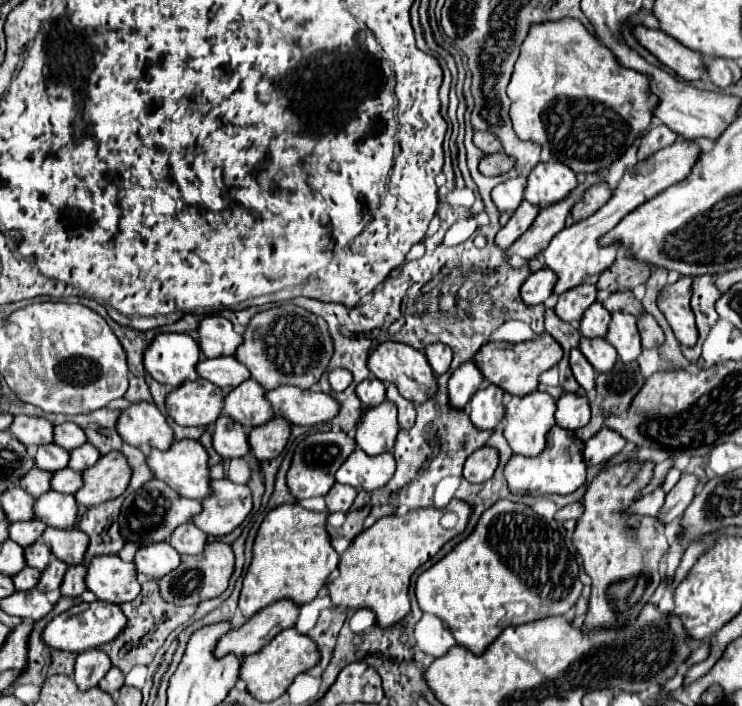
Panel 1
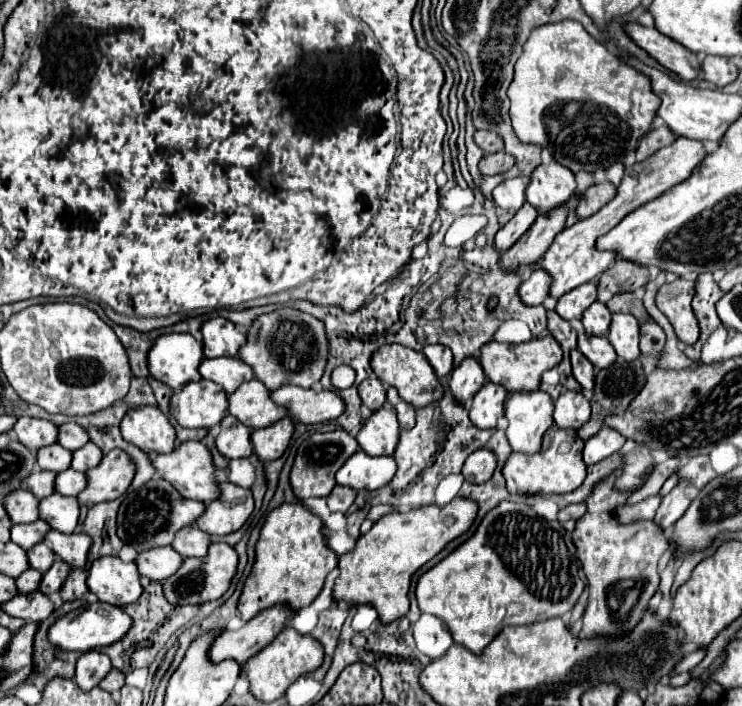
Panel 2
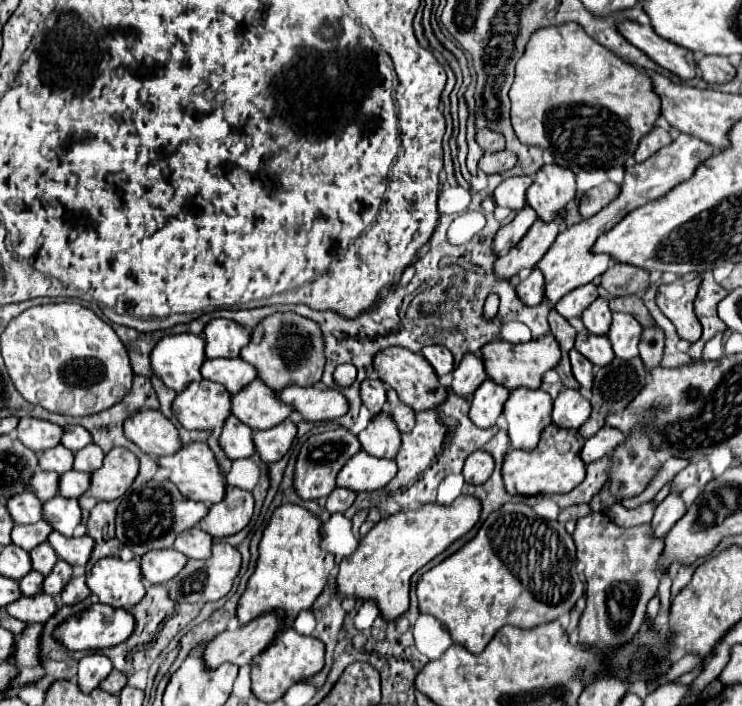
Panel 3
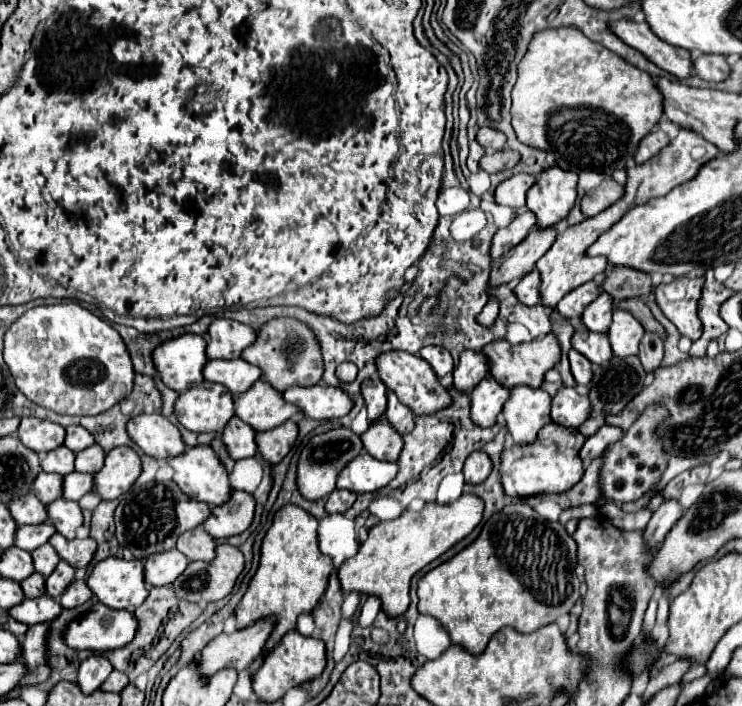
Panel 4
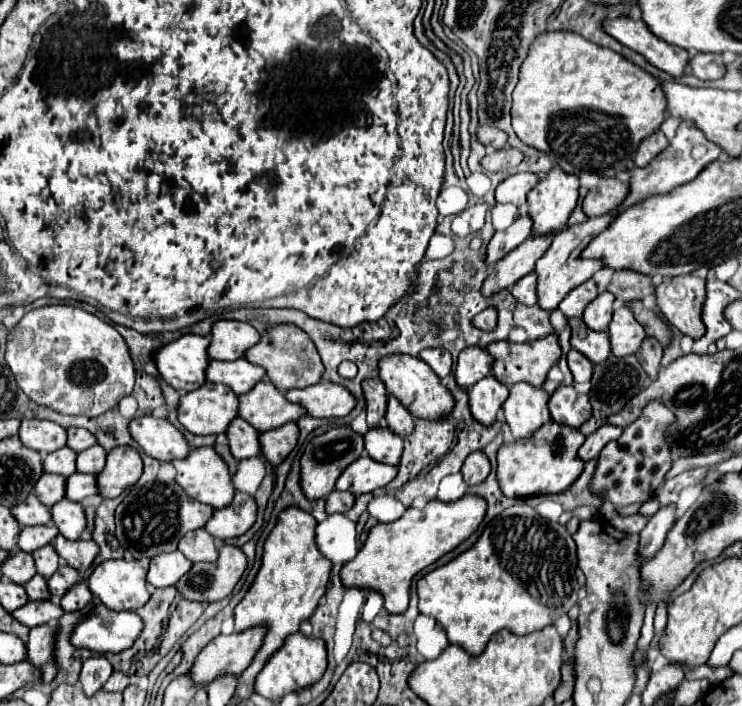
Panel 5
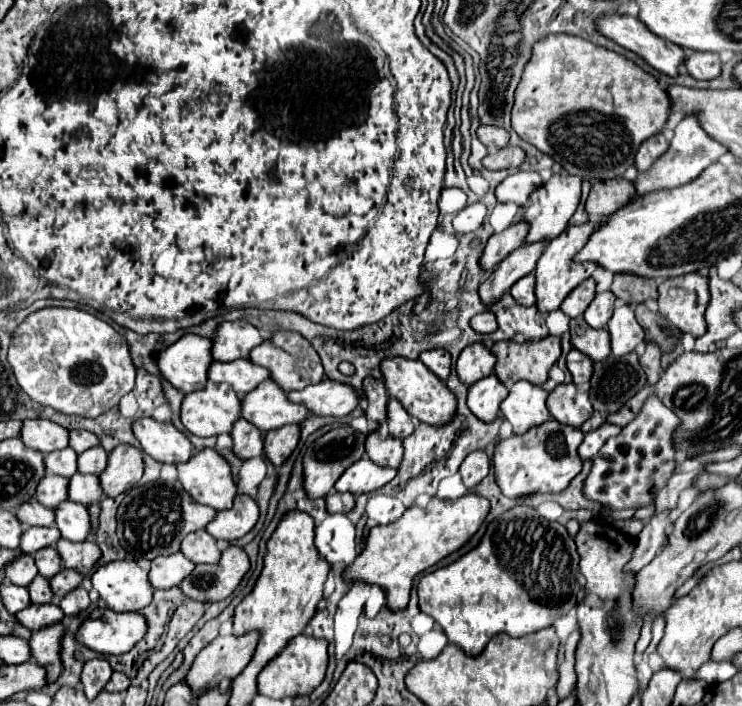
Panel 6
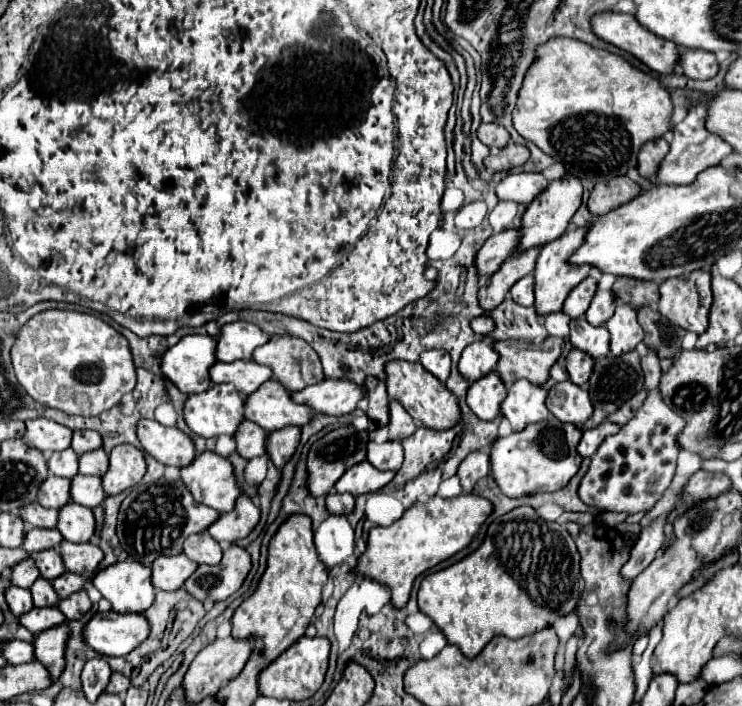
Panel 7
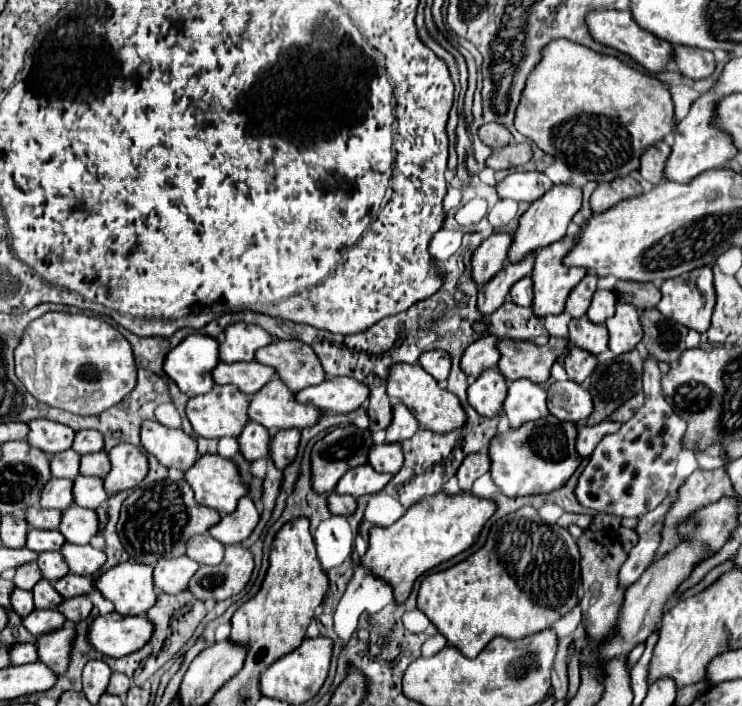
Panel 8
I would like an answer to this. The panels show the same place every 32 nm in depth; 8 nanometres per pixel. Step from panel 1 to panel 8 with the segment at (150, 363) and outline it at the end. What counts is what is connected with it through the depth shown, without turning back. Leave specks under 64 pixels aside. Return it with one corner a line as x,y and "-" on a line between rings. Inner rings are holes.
192,334
168,352
164,372
184,394
198,396
214,388
212,370
218,362
218,340
204,334

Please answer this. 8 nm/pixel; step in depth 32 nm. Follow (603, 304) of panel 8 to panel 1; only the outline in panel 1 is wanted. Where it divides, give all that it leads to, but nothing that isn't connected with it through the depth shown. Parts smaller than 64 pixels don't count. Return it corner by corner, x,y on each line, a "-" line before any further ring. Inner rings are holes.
594,302
582,316
580,324
582,334
586,334
586,338
604,338
610,324
610,312
600,302

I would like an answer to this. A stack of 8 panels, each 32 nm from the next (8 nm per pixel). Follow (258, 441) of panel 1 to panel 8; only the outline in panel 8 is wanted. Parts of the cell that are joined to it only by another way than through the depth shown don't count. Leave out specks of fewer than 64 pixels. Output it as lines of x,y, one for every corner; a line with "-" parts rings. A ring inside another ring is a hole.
286,430
286,432
278,432
272,438
272,446
270,446
270,456
276,464
278,470
284,470
288,464
294,462
296,454
298,454
298,444
300,444
300,430

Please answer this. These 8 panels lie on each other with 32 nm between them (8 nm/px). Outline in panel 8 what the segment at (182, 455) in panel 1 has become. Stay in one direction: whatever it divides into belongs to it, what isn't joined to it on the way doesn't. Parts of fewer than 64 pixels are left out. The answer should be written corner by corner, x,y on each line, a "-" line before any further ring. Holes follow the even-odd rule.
206,454
202,456
190,470
184,472
186,476
186,482
192,486
194,494
196,494
196,500
208,508
214,508
218,510
222,516
224,514
230,514
236,510
238,506
238,500
242,496
248,494
248,484
242,482
242,476
238,472
238,466
228,460
228,458
222,458
222,456
216,456
216,454

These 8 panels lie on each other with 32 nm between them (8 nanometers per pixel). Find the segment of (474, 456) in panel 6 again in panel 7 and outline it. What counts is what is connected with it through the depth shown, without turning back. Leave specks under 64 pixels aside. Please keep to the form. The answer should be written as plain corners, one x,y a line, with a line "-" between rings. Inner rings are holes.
472,452
466,456
458,468
460,486
464,492
472,492
474,484
490,472
490,456
486,452

